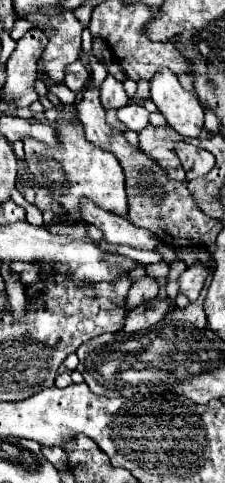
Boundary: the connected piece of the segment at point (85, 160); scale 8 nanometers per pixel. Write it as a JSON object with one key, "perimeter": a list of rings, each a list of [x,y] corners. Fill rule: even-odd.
{"perimeter":[[[65,106],[55,120],[57,144],[47,146],[35,138],[23,138],[25,144],[25,162],[27,172],[33,176],[37,184],[43,184],[51,190],[53,200],[57,200],[73,220],[79,220],[79,198],[89,198],[103,210],[115,214],[127,214],[127,194],[125,194],[125,176],[119,160],[95,146],[83,136],[83,128],[75,118],[75,108]]]}

